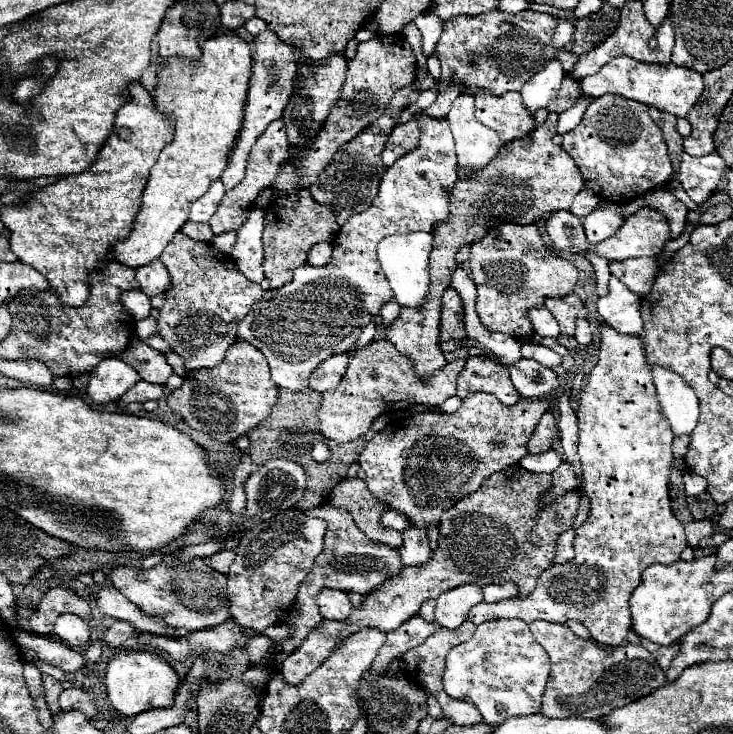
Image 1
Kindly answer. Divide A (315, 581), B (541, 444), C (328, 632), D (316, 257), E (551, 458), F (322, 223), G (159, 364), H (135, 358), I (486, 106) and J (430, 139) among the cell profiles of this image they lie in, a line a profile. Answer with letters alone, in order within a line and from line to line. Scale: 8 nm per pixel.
A
B
C
D
E
F
G H
I
J

